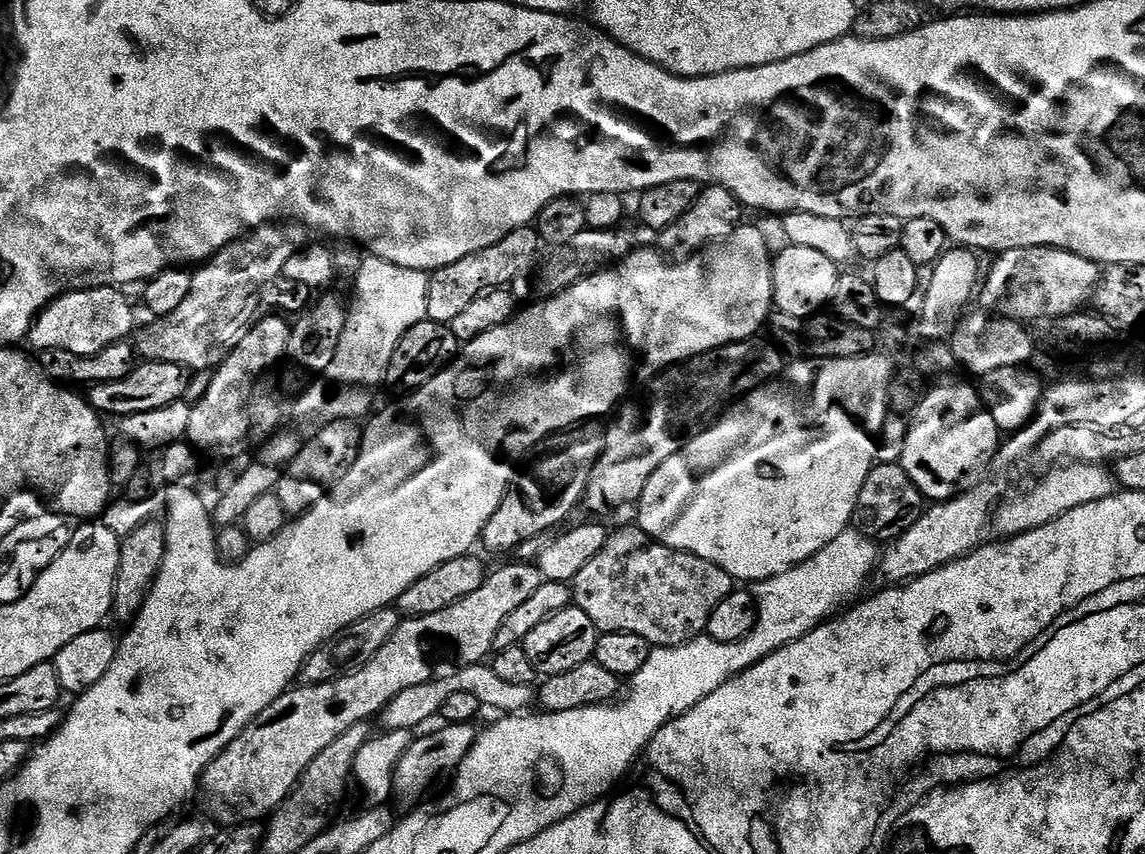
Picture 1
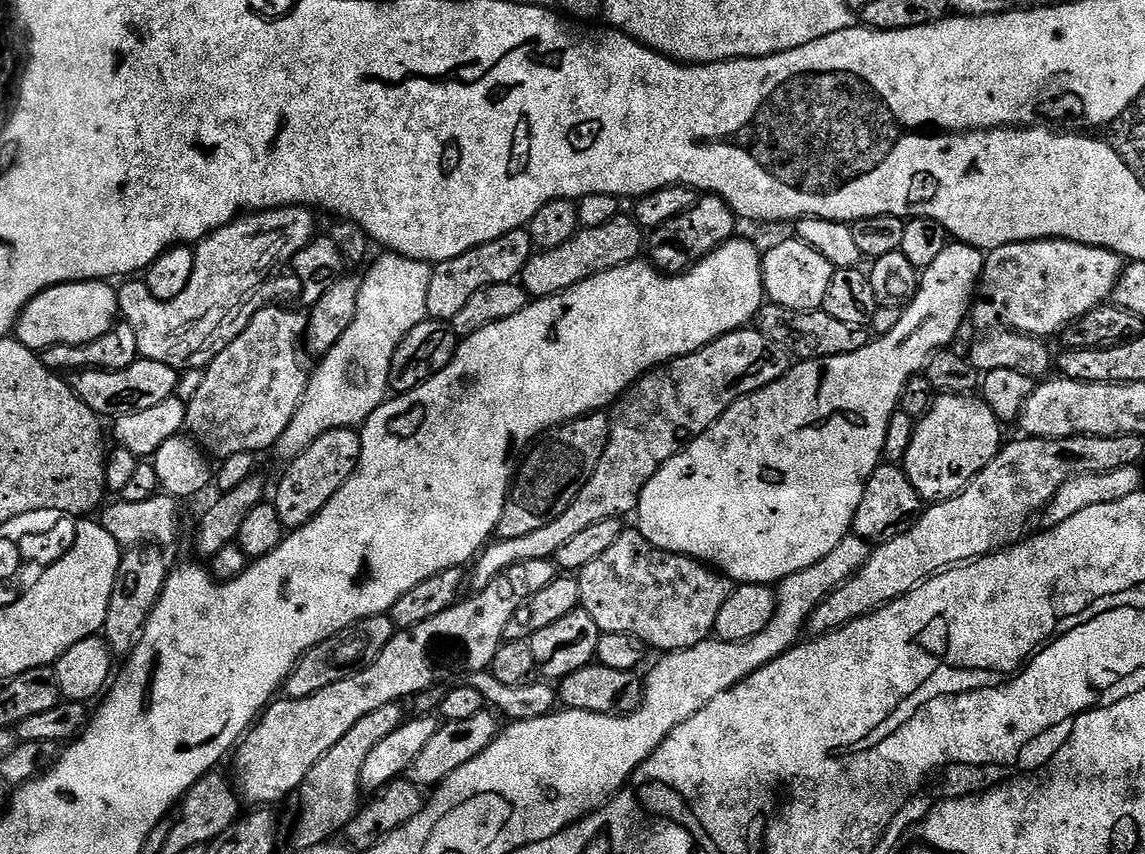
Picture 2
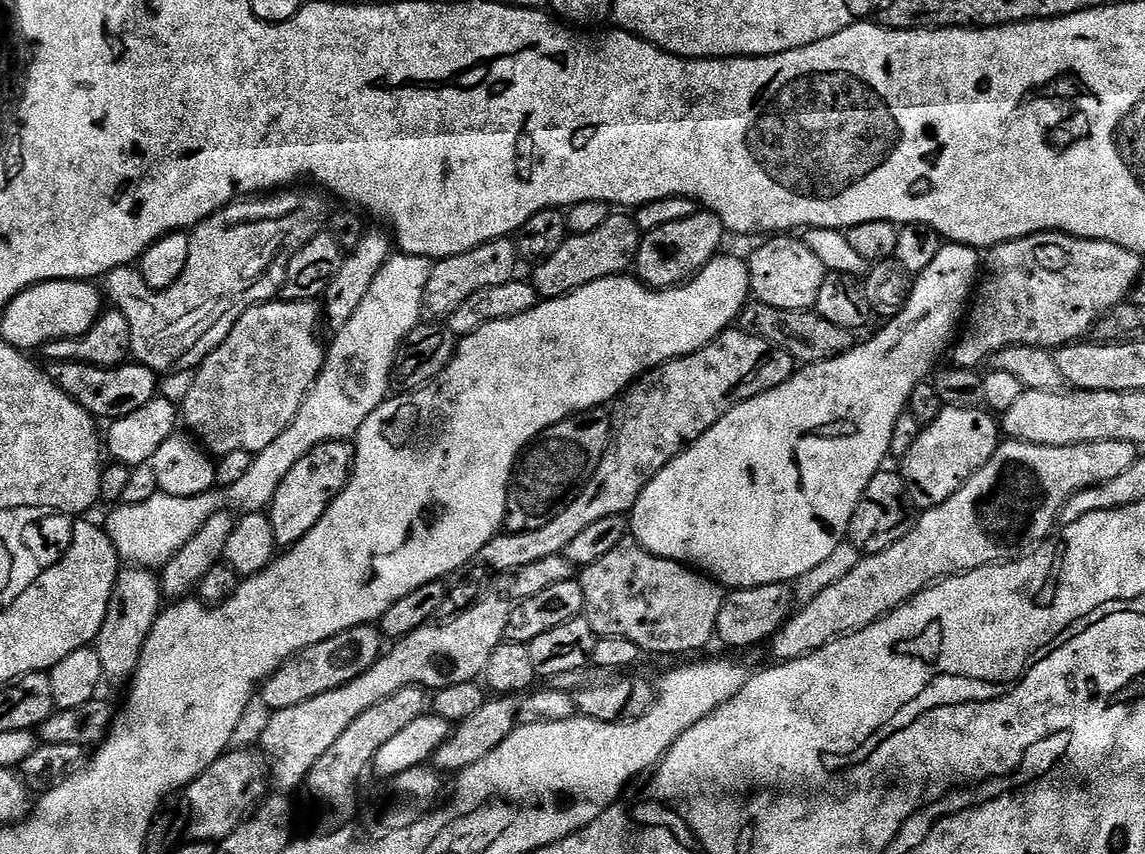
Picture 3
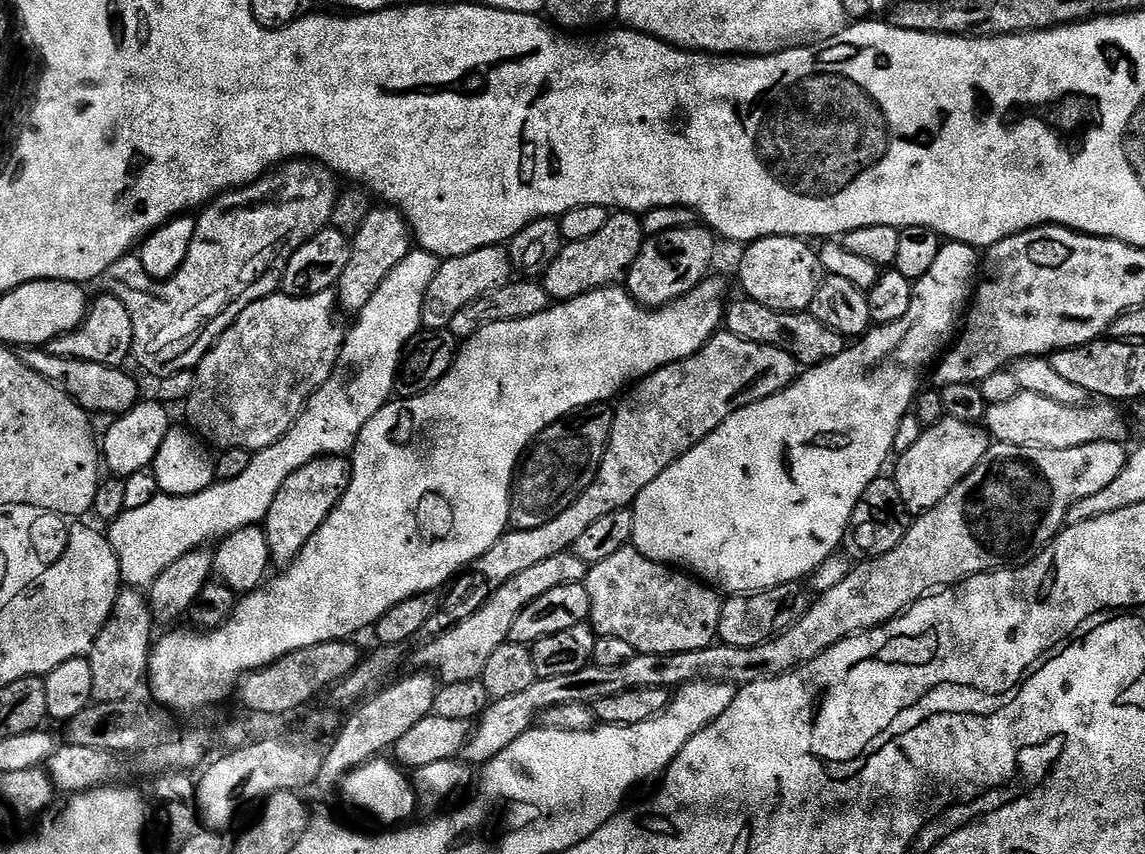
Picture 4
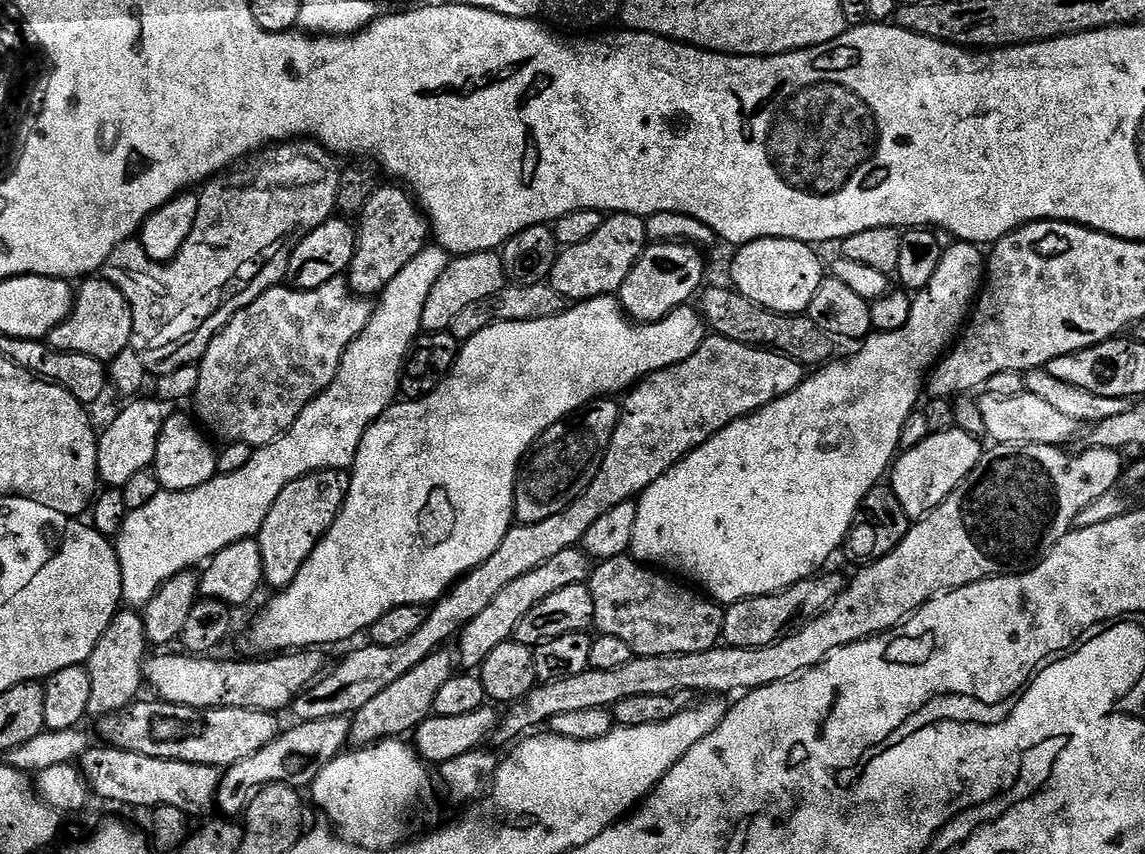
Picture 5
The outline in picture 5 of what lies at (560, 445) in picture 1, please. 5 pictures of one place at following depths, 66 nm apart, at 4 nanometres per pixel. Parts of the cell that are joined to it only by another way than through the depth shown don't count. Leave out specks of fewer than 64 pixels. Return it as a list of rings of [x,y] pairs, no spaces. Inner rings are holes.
[[[612,398],[590,401],[579,412],[551,424],[533,442],[516,474],[514,516],[519,523],[546,522],[546,518],[562,514],[594,482],[618,426],[620,404],[614,401]]]

